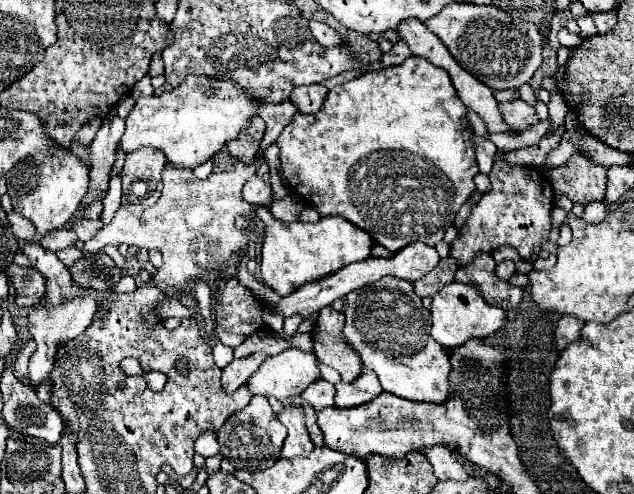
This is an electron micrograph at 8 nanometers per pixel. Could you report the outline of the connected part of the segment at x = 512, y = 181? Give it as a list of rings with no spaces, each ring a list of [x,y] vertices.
[[[496,155],[494,169],[490,171],[490,189],[482,195],[480,203],[472,209],[462,225],[458,239],[450,243],[450,255],[458,267],[468,265],[480,253],[492,253],[500,245],[510,245],[520,257],[528,257],[534,245],[544,245],[550,237],[550,211],[554,191],[550,181],[534,167],[510,167],[504,155]]]

